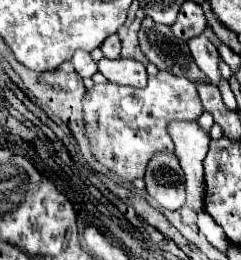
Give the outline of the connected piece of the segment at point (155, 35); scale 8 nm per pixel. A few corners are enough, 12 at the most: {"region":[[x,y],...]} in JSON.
{"region":[[144,18],[140,48],[158,70],[210,82],[170,26]]}

